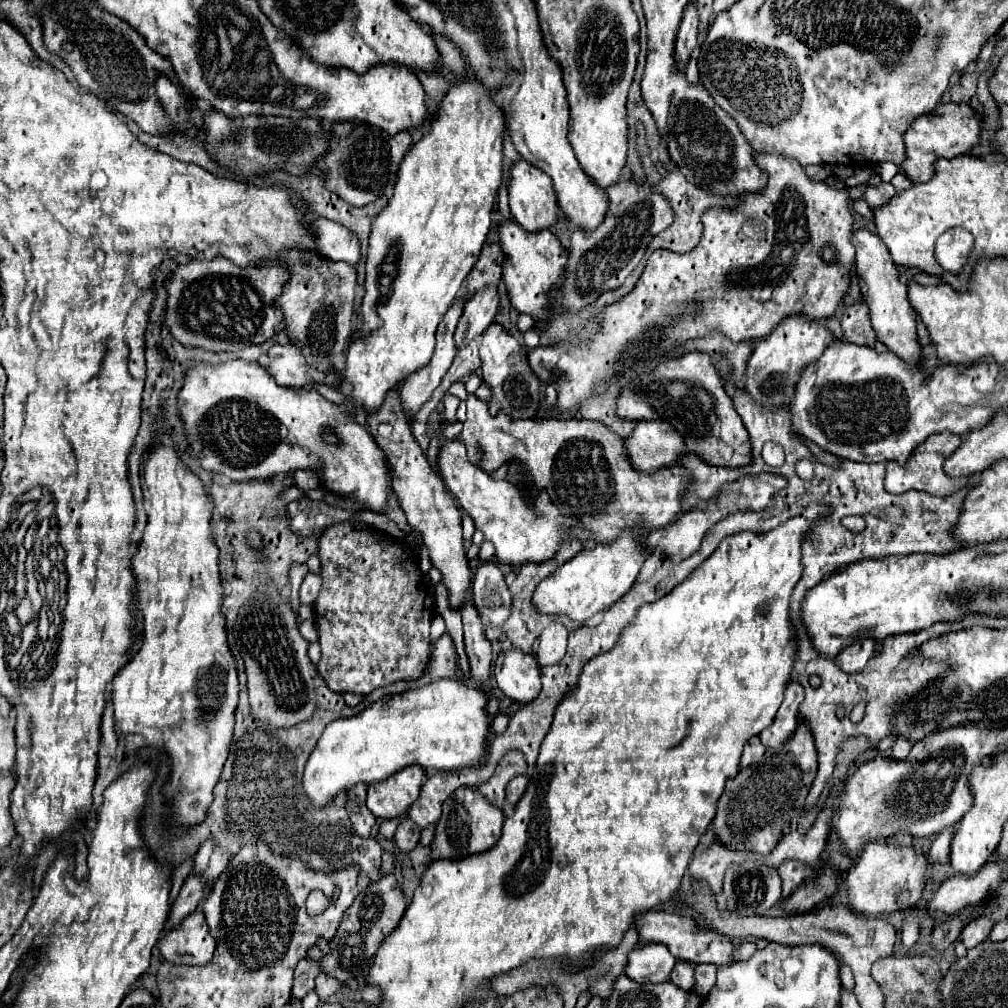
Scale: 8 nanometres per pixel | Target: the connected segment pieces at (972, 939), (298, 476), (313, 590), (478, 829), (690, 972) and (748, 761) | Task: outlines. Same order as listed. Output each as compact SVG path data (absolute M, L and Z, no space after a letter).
M977 917L975 921L971 921L971 923L963 929L963 933L961 933L963 945L965 945L967 949L975 947L975 945L981 943L983 939L987 939L991 927L993 927L993 923L991 923L989 917Z
M299 471L293 475L295 479L295 487L301 491L313 491L319 487L319 477L315 477L315 473L307 473L307 471Z
M307 573L305 581L301 583L301 589L299 589L301 603L303 605L313 605L317 595L319 595L319 589L321 589L321 577L313 575L313 573Z
M459 787L443 803L443 815L437 823L435 839L431 843L431 859L463 859L469 855L485 853L499 841L501 825L501 809L495 809L491 803L487 803L479 791L473 791L471 787Z
M677 961L675 969L671 971L671 981L681 989L691 989L695 985L695 967L687 961Z
M751 737L747 743L745 743L745 749L743 749L743 757L741 757L741 767L749 767L753 763L759 763L765 755L765 747L763 743L759 741L759 737Z

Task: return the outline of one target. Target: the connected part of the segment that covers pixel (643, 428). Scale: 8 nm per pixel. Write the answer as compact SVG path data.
M639 421L633 435L625 439L631 463L647 473L657 473L665 467L677 465L685 457L685 439L663 421Z

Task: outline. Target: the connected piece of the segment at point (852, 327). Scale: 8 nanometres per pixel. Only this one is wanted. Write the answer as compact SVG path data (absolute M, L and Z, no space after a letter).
M865 303L845 307L843 317L841 317L841 325L843 325L847 341L853 341L853 343L865 345L865 347L875 345L875 331L871 327L869 309L865 307Z

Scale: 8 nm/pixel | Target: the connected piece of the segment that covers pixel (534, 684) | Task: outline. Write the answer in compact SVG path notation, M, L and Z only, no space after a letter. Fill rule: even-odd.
M519 649L501 651L495 661L495 679L499 689L517 703L531 703L541 689L541 673L533 655Z

